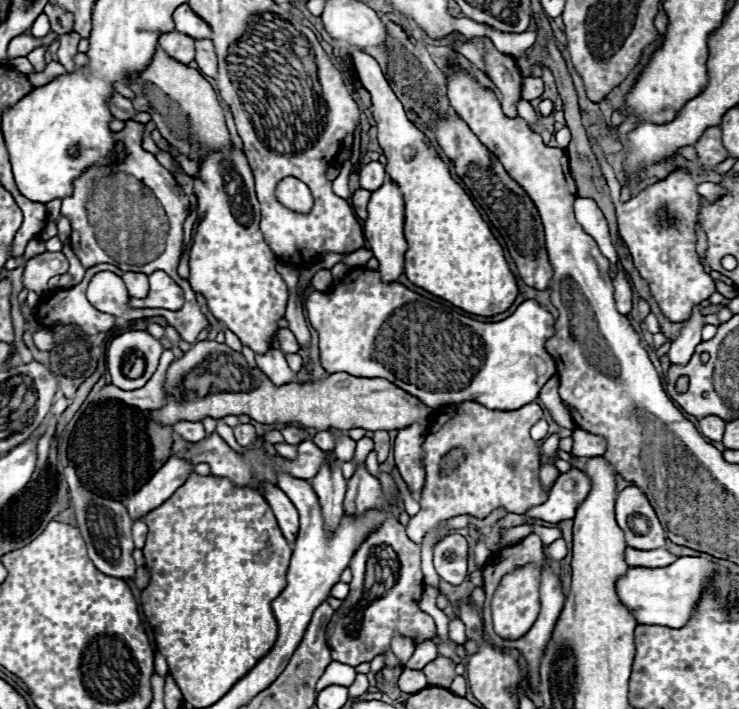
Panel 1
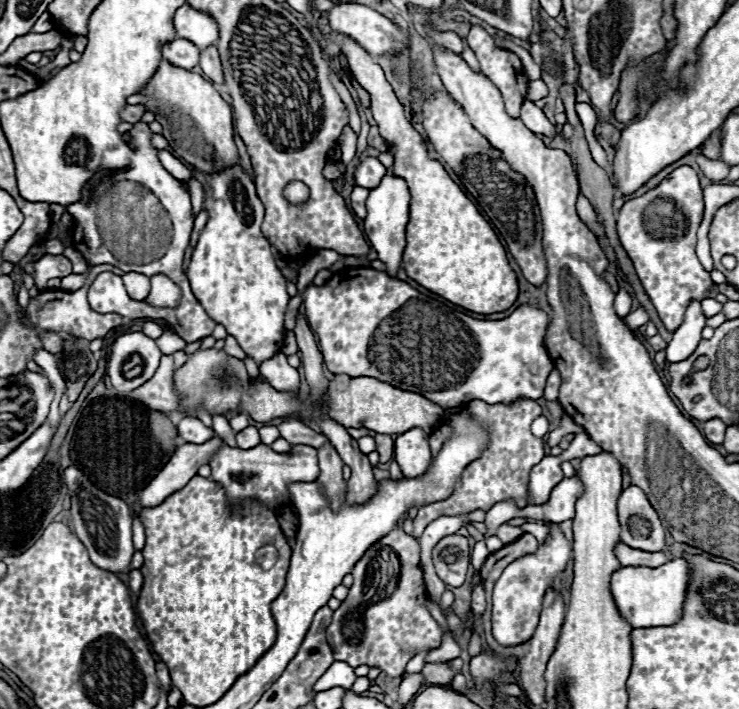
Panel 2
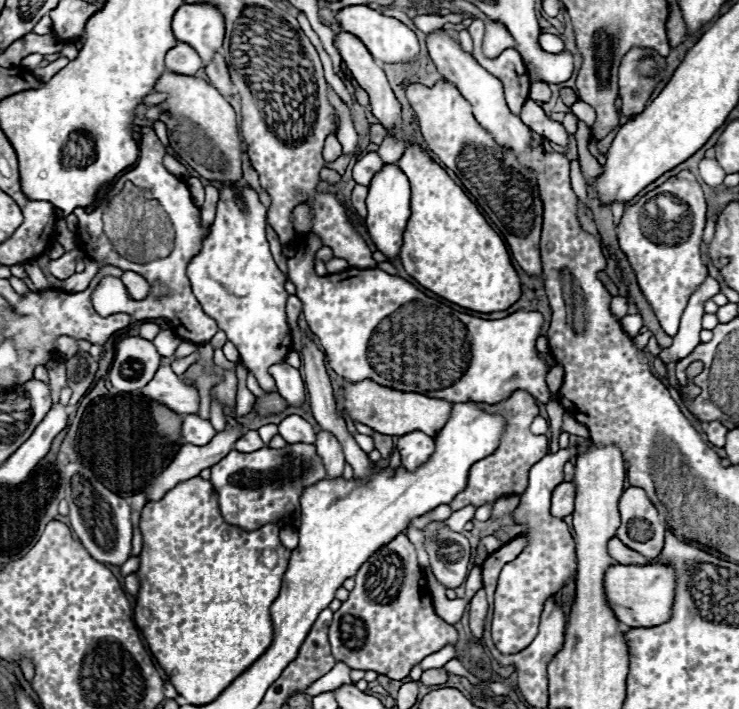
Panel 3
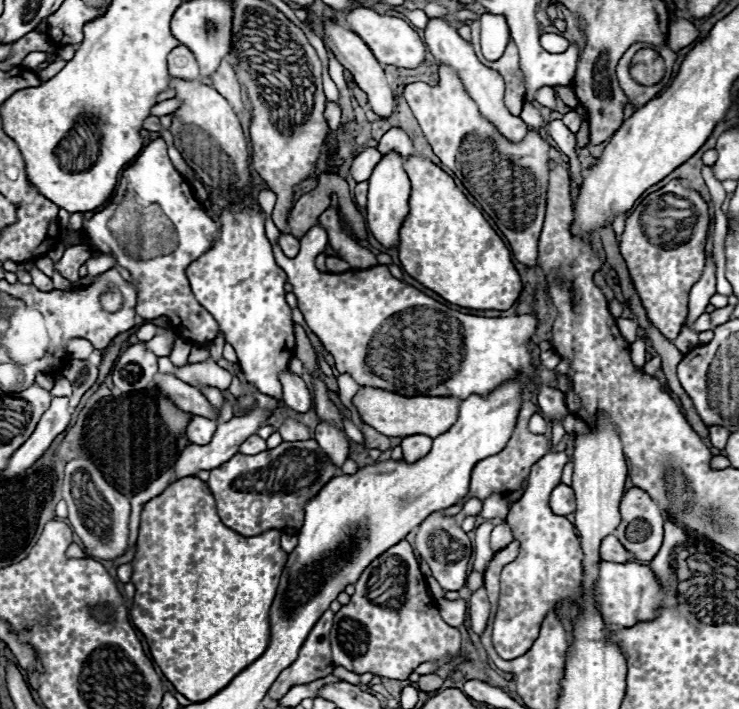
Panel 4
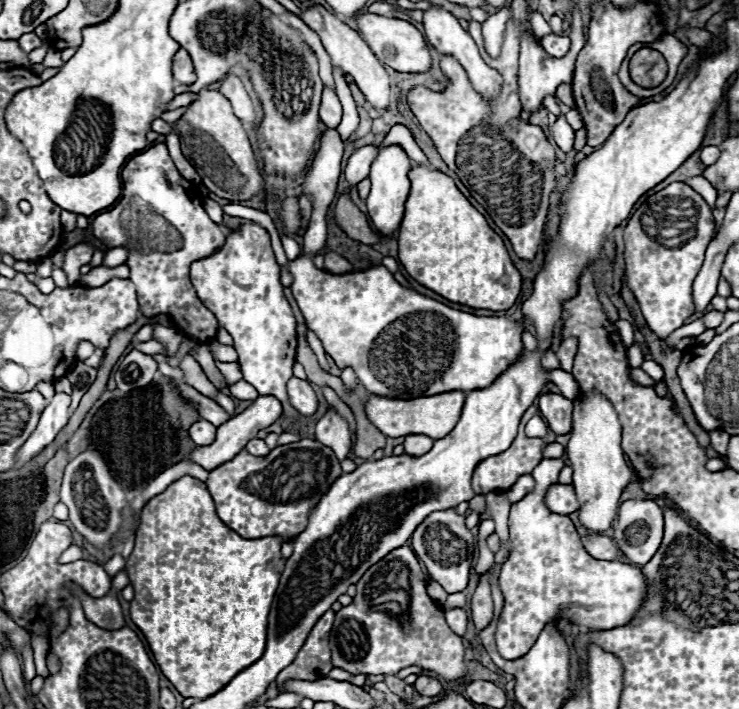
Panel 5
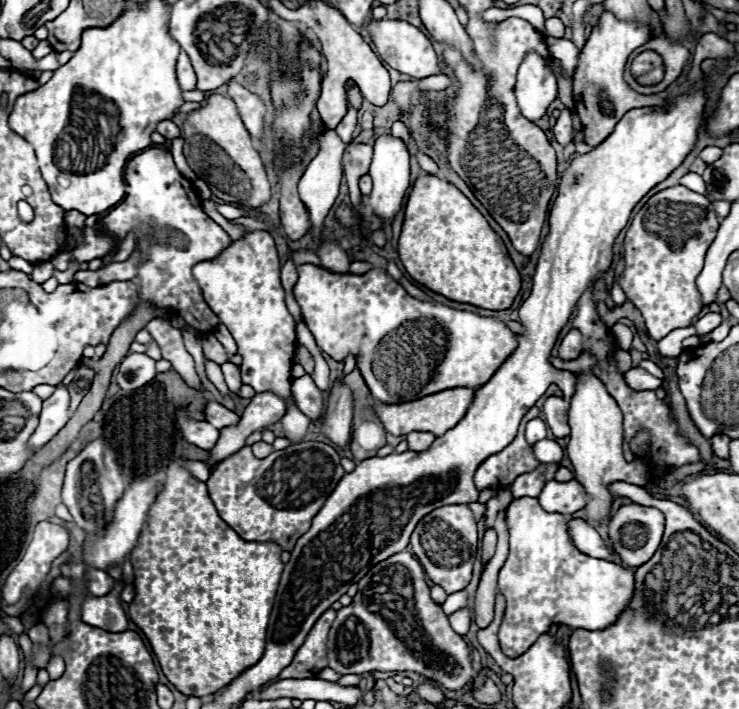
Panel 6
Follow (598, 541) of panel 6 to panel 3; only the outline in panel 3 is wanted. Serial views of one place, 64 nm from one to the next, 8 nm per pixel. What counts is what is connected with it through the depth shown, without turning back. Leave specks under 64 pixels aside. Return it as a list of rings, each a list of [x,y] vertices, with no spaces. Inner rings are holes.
[[[612,538],[608,542],[608,554],[618,562],[618,564],[656,564],[656,558],[646,558],[640,552],[634,552],[626,548],[618,538]]]

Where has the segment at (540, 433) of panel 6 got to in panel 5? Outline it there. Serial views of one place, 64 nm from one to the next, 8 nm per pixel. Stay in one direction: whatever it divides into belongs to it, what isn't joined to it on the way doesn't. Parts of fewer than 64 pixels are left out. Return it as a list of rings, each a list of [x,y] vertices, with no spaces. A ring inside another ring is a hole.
[[[534,416],[534,418],[526,424],[526,434],[528,434],[530,438],[544,438],[546,432],[548,432],[548,426],[546,426],[546,422],[544,422],[540,416]]]

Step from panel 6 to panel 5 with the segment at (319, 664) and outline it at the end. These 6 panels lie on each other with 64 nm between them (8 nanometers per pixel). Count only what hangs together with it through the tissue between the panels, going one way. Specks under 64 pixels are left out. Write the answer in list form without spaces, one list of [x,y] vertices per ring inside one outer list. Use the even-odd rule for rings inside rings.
[[[328,610],[316,622],[304,646],[300,648],[296,660],[278,674],[276,678],[278,692],[284,692],[282,684],[286,684],[286,680],[320,680],[322,676],[328,676],[328,672],[334,668],[330,662],[330,646],[328,646],[328,634],[332,622],[334,622],[334,610]]]

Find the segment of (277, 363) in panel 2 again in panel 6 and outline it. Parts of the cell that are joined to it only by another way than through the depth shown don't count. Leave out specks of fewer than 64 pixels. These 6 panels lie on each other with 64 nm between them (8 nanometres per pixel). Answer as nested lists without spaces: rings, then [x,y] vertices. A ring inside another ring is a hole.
[[[306,374],[302,378],[292,380],[292,398],[296,406],[314,422],[318,422],[322,412],[322,394],[316,388],[314,380]]]

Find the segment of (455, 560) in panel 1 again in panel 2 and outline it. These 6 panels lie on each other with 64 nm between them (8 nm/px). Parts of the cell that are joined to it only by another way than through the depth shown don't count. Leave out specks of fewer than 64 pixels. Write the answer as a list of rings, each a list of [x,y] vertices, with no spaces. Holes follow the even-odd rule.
[[[458,534],[442,538],[432,550],[432,560],[434,560],[438,576],[448,586],[454,586],[454,588],[462,586],[466,580],[468,560],[470,560],[468,538]]]

